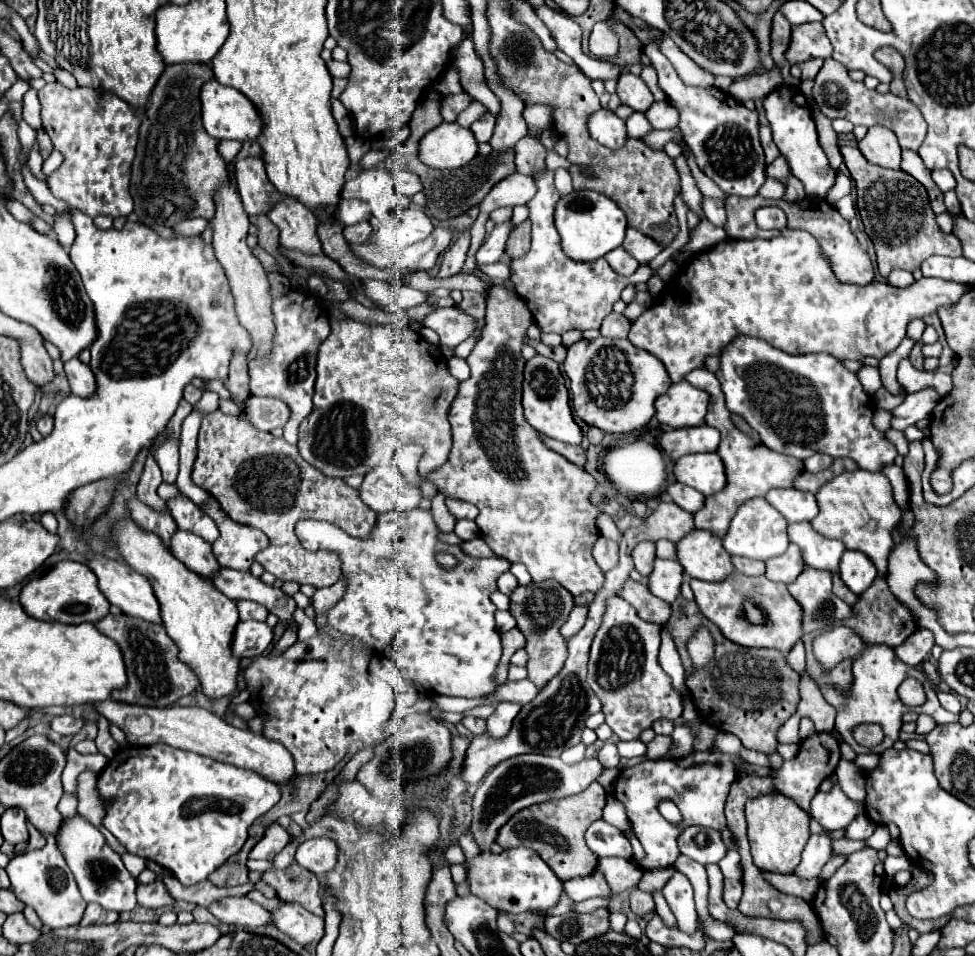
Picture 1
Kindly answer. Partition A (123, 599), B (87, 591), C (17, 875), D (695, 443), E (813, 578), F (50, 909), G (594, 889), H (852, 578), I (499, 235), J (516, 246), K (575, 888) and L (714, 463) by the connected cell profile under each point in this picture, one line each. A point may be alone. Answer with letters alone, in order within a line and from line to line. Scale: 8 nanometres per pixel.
A
B
C F
D
E
G K
H
I
J
L

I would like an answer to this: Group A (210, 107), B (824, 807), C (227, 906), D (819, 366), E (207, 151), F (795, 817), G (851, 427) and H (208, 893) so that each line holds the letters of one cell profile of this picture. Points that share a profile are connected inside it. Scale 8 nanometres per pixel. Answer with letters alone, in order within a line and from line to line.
A
B
C
D G
E
F
H

